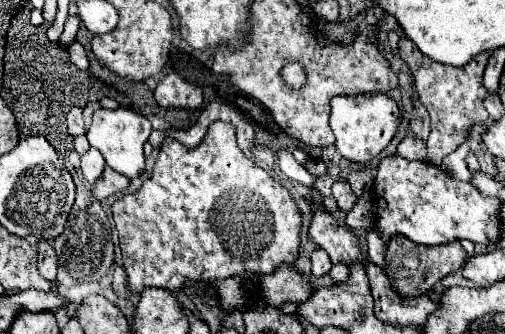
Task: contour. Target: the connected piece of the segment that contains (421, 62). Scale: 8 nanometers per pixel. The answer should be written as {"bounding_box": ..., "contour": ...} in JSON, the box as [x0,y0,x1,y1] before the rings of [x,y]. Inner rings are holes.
{"bounding_box":[399,36,489,166],"contour":[[[405,36],[399,40],[399,52],[401,58],[409,64],[419,100],[425,104],[425,108],[431,114],[431,134],[427,138],[427,162],[441,166],[441,160],[451,154],[463,140],[467,130],[473,124],[485,124],[489,114],[483,106],[485,98],[485,86],[483,86],[483,70],[489,60],[489,52],[481,52],[481,56],[475,56],[469,64],[457,68],[457,66],[445,66],[435,60],[429,60],[425,54],[417,50],[413,42],[409,42]]]}

